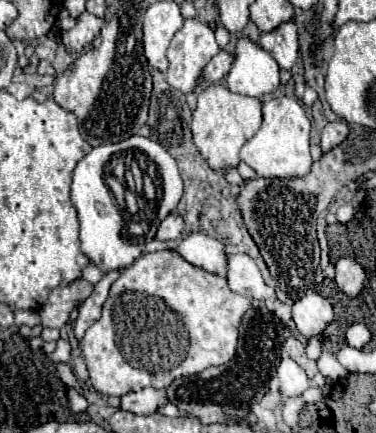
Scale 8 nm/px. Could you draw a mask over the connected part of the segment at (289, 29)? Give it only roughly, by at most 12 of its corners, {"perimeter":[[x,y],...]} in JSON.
{"perimeter":[[294,19],[262,33],[258,45],[280,65],[292,69],[298,59]]}

